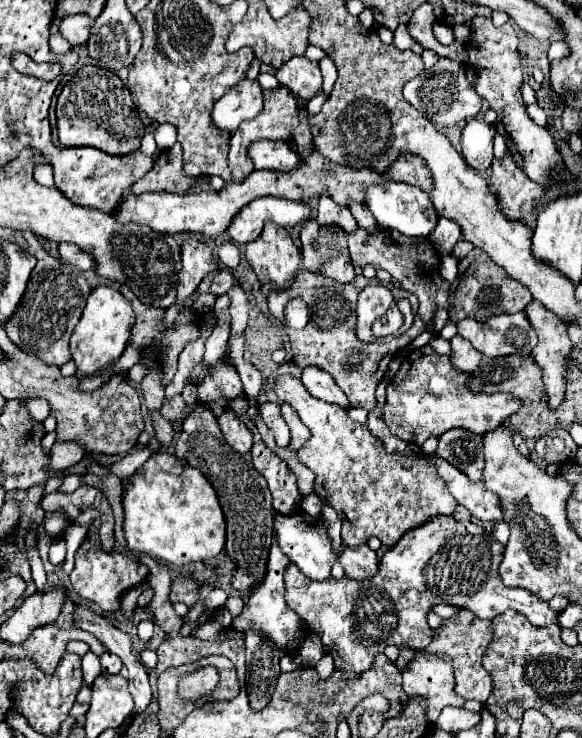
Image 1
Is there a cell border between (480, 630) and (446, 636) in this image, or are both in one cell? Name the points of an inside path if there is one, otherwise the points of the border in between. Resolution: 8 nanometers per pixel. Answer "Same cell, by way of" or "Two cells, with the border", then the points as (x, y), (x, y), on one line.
Same cell, by way of (464, 629)

